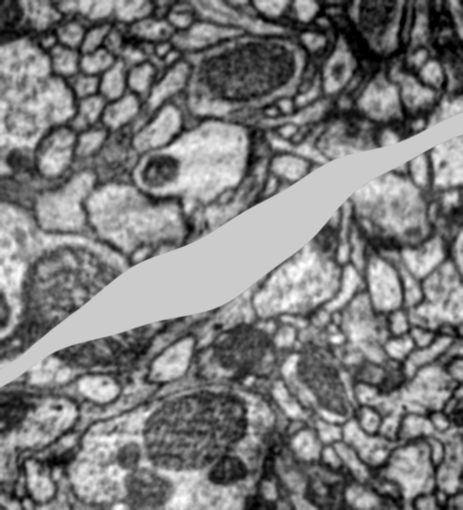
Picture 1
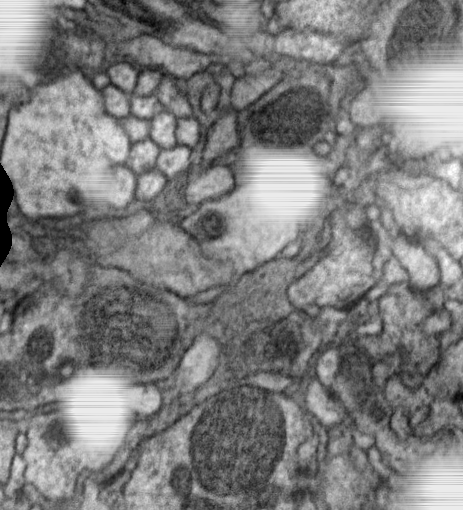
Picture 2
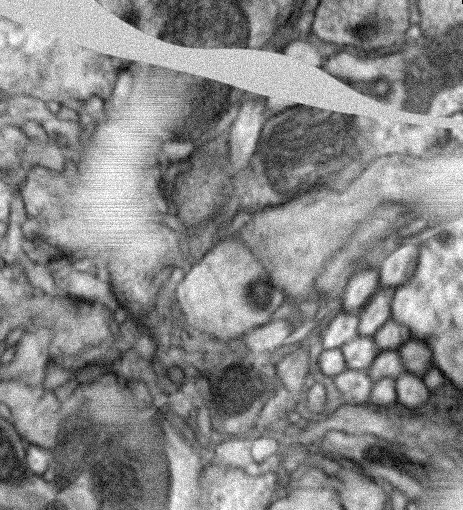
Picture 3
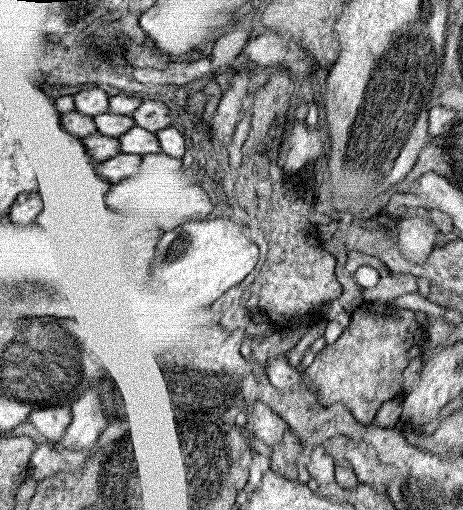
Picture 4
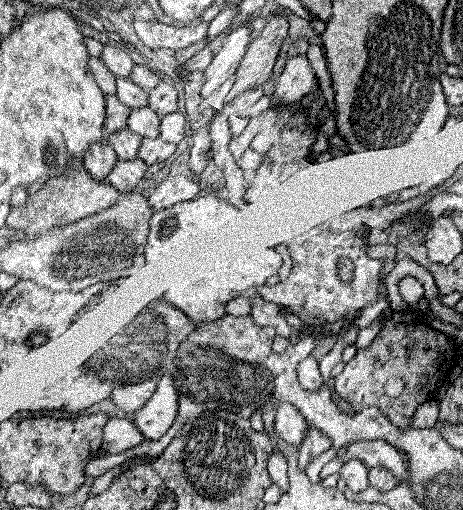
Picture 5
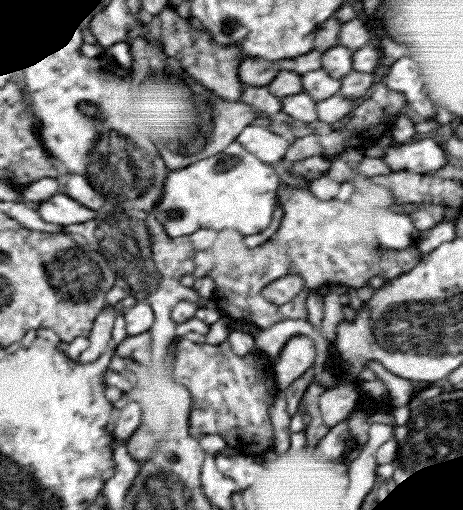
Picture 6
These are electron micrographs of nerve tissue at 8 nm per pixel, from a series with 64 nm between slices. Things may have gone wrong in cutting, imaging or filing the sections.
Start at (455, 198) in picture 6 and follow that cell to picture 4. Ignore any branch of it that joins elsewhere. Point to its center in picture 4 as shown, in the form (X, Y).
(270, 114)

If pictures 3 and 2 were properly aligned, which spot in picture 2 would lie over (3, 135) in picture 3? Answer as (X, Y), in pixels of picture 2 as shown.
(432, 431)

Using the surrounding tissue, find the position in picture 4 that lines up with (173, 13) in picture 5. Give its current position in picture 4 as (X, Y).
(170, 52)

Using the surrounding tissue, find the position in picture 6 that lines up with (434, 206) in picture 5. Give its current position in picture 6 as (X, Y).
(371, 374)

